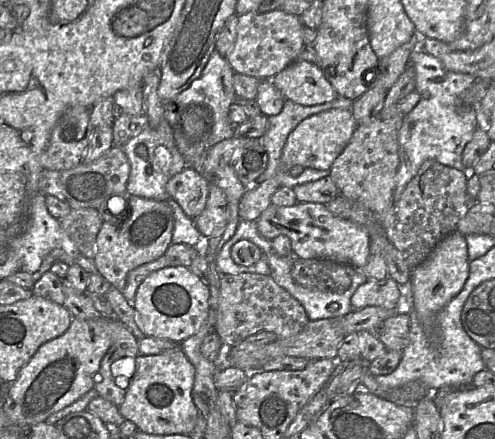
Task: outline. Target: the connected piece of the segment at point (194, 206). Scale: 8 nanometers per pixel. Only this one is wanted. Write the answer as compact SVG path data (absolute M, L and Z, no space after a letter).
M191 166L185 167L166 184L170 198L192 219L196 219L205 209L209 187L209 182Z

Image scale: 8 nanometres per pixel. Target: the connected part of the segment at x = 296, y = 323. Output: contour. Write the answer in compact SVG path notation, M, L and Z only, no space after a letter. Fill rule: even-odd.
M225 274L220 278L215 332L223 345L237 346L247 337L260 332L271 332L277 335L278 339L286 339L302 331L309 321L304 307L288 291L280 287L270 274Z

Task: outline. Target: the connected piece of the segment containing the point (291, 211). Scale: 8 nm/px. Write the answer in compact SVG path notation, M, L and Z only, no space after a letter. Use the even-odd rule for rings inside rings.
M297 202L293 206L270 205L257 219L257 229L268 240L284 235L291 240L292 254L302 259L327 259L361 268L369 256L369 234L349 219L333 215L325 204Z

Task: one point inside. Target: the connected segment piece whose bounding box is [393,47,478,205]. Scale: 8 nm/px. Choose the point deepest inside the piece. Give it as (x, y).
(438, 128)

